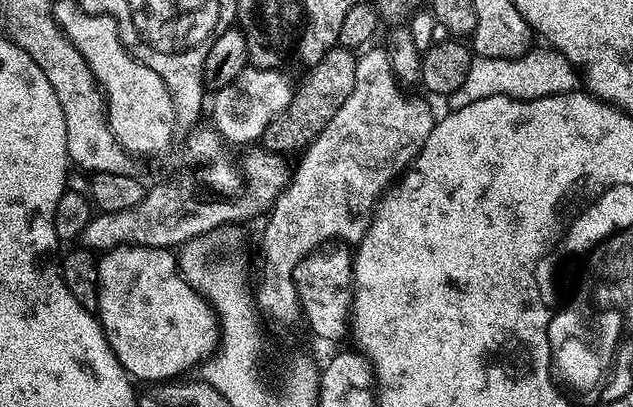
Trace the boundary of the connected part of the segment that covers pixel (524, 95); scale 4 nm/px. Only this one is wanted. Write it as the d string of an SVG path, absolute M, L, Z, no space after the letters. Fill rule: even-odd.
M534 48L526 51L525 54L522 54L518 58L473 57L462 86L454 91L454 93L447 95L447 107L450 110L459 110L460 108L464 108L465 105L476 103L478 100L498 95L506 95L514 99L538 99L544 95L568 94L577 91L580 86L579 71L558 51L548 48L542 49L546 50L537 50L537 48Z

